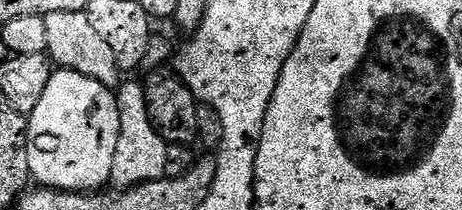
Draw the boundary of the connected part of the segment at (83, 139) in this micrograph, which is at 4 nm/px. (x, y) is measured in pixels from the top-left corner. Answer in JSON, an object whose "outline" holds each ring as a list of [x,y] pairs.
{"outline":[[[59,68],[52,71],[49,86],[45,86],[45,94],[41,94],[41,102],[37,102],[37,110],[31,112],[27,126],[29,170],[31,171],[31,180],[36,185],[45,188],[56,188],[62,192],[94,192],[102,189],[110,181],[111,171],[113,170],[113,154],[117,154],[117,138],[125,126],[125,120],[123,120],[122,114],[119,113],[119,100],[115,95],[116,93],[112,89],[105,87],[101,82],[97,82],[93,78],[87,78],[85,74],[77,74],[68,68]]]}

